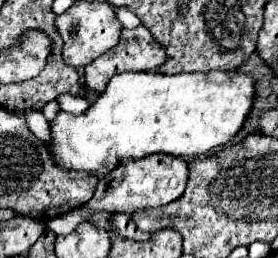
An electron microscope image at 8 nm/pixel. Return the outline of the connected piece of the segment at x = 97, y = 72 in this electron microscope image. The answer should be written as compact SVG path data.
M139 26L139 28L133 28L133 30L123 30L121 42L113 50L109 50L105 56L101 56L95 62L91 62L89 66L85 66L85 84L93 92L101 94L105 90L105 84L115 74L127 72L127 70L157 70L165 62L165 58L167 58L165 46L155 42L155 38L151 36L151 32L145 26Z

